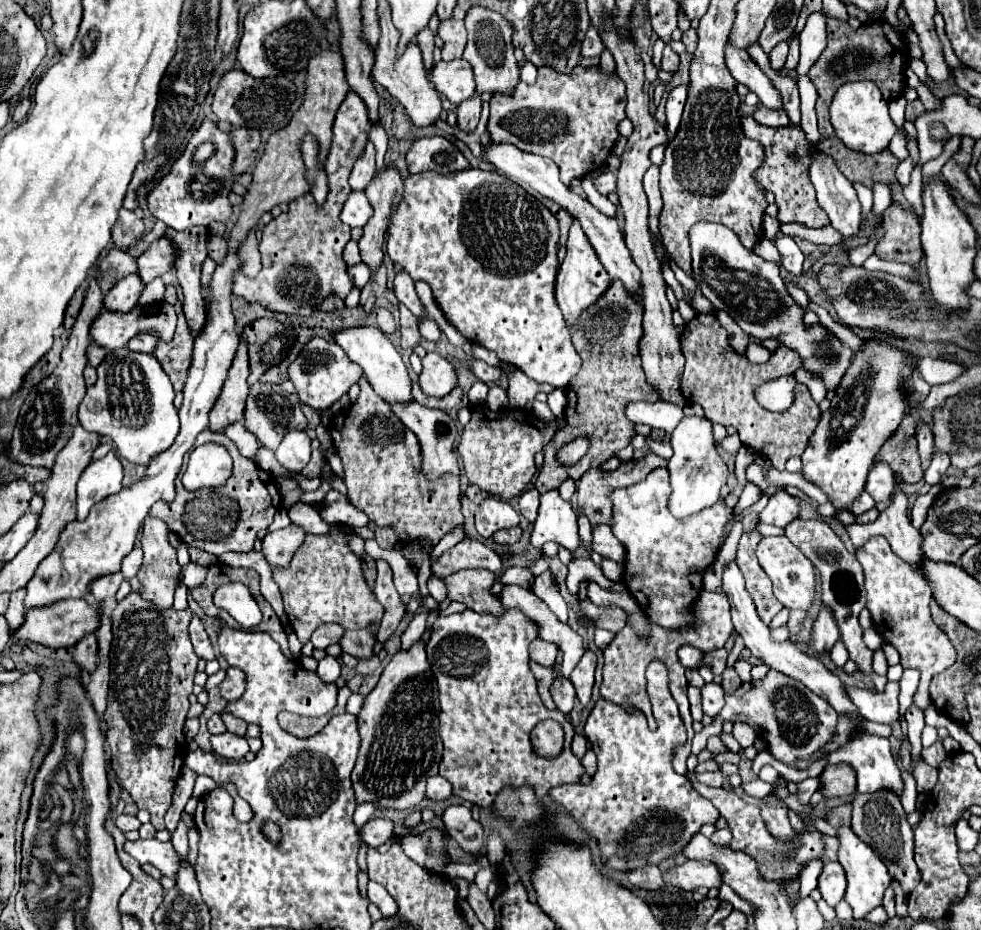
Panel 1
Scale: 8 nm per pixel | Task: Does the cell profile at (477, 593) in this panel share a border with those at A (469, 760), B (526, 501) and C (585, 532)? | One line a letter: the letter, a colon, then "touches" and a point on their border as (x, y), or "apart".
A: touches (487, 613)
B: apart
C: apart

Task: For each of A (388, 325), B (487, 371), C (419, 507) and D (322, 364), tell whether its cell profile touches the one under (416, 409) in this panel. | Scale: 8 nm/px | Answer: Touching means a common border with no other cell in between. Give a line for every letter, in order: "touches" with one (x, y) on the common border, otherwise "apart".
A: apart
B: apart
C: touches (419, 448)
D: apart

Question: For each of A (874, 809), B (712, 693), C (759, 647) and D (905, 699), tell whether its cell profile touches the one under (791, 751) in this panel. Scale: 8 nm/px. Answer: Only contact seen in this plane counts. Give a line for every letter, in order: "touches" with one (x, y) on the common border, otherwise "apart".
A: apart
B: touches (721, 707)
C: touches (806, 687)
D: apart

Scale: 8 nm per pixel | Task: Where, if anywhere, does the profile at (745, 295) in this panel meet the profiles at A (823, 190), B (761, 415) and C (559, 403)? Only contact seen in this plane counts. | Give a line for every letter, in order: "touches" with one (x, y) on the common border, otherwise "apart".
A: apart
B: touches (796, 351)
C: apart

